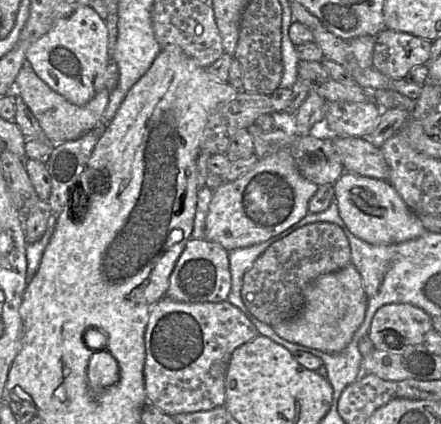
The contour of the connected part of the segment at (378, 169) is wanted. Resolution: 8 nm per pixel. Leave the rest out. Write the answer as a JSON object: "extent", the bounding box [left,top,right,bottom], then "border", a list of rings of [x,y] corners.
{"extent":[331,137,389,181],"border":[[[334,137],[331,141],[344,171],[388,181],[389,166],[380,148],[364,138]]]}

